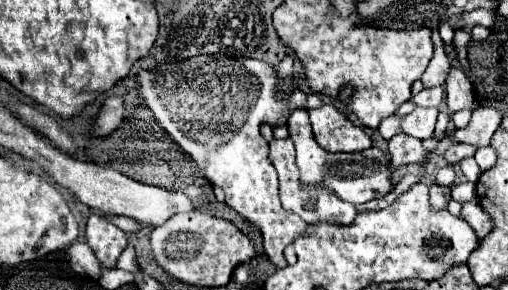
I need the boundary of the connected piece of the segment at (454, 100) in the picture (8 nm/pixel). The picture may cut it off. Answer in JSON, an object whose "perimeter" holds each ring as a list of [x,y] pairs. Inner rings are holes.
{"perimeter":[[[452,68],[448,72],[446,104],[448,104],[450,112],[462,110],[462,108],[468,108],[468,110],[476,108],[476,98],[472,94],[472,84],[468,82],[468,78],[464,76],[464,72],[460,68]]]}

